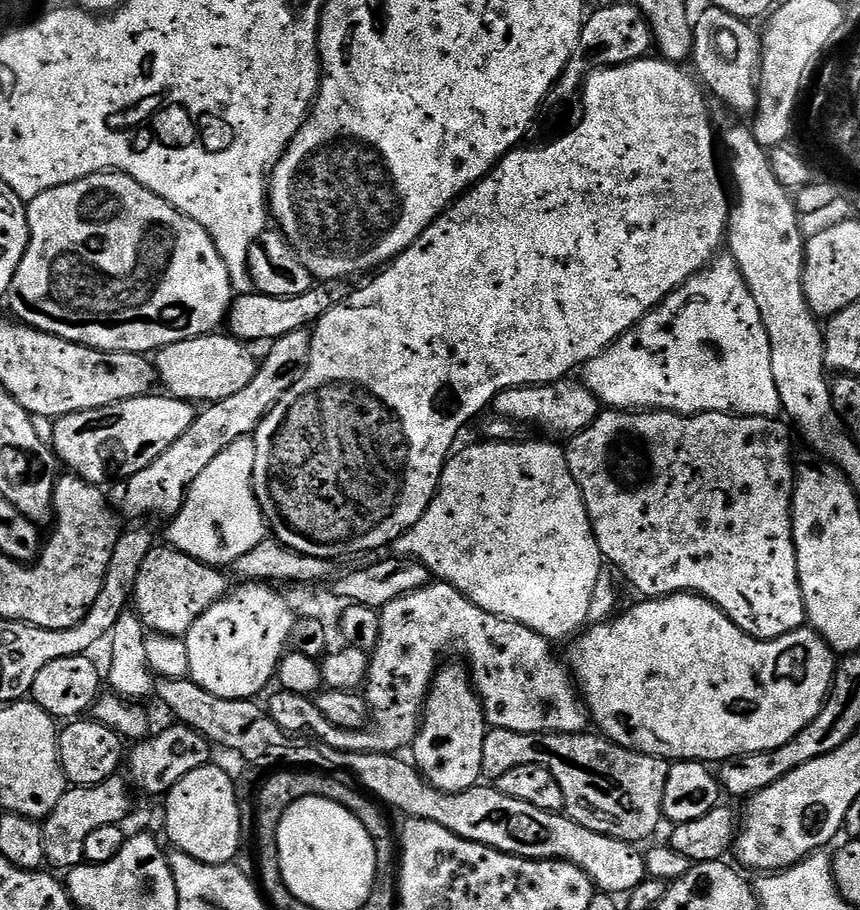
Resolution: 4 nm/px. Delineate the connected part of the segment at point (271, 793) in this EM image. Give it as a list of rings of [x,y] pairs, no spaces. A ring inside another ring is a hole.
[[[283,770],[284,772],[276,772],[264,785],[260,788],[260,793],[256,796],[256,857],[258,864],[268,864],[268,868],[272,868],[272,864],[279,864],[278,858],[278,826],[282,822],[282,818],[290,810],[290,806],[294,806],[294,802],[298,802],[302,798],[310,798],[311,796],[321,796],[327,800],[338,802],[338,806],[342,806],[346,810],[350,810],[350,814],[354,814],[354,818],[358,818],[358,822],[364,824],[364,812],[372,812],[372,816],[377,816],[382,811],[381,805],[375,799],[369,798],[359,787],[347,784],[344,780],[339,780],[339,775],[329,774],[327,771],[313,772],[311,770]]]

